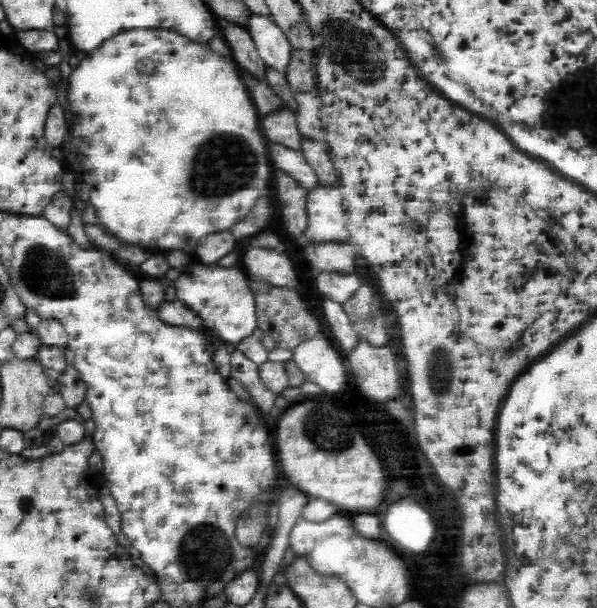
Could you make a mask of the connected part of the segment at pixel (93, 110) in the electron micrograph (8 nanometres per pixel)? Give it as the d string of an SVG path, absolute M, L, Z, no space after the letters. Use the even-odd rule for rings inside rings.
M134 29L134 31L120 33L120 35L116 35L116 37L108 39L108 41L104 41L104 45L100 45L100 47L98 47L98 49L94 49L92 53L88 53L88 57L86 57L84 61L79 61L76 71L73 70L72 75L68 78L67 99L67 103L70 104L70 111L72 112L73 119L70 153L71 158L72 153L74 153L74 159L71 160L80 161L82 181L84 181L86 185L90 185L90 187L92 187L92 191L90 191L90 205L94 207L98 219L102 221L100 224L105 225L105 227L111 231L117 239L124 239L125 241L147 249L152 253L182 250L186 253L186 255L193 256L195 254L198 239L202 239L202 237L210 234L226 231L226 229L230 229L230 227L232 227L235 223L238 223L238 221L242 221L242 219L246 217L246 213L254 207L254 204L258 201L258 199L260 199L260 197L264 197L264 193L268 193L268 189L272 185L273 172L270 173L270 171L272 171L274 167L271 163L271 159L269 158L266 138L264 138L265 134L262 135L262 133L260 133L260 127L258 127L258 119L261 119L261 117L258 117L258 113L256 113L256 109L254 109L254 105L252 105L252 99L250 99L248 89L246 89L246 85L244 85L243 78L241 77L240 67L232 57L214 53L214 51L210 51L209 46L206 47L206 44L190 41L190 39L182 37L182 35L172 33L172 31L166 31L166 29ZM204 139L206 139L206 141L208 141L208 139L212 139L212 141L210 141L210 145L206 145L206 147L204 147L204 145L202 145L202 141L204 141Z

